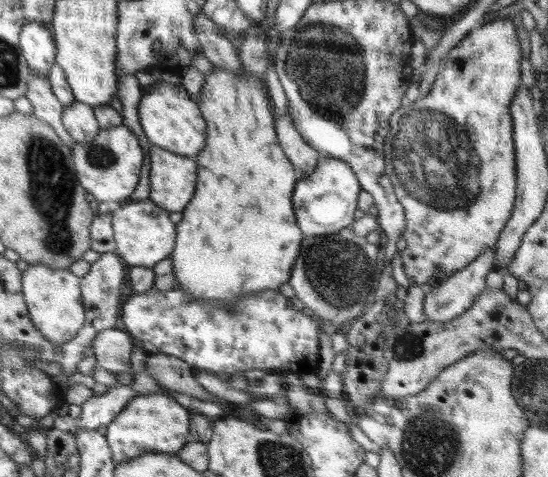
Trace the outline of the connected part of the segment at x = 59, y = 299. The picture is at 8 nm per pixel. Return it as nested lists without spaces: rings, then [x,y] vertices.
[[[35,263],[22,272],[22,294],[28,309],[29,318],[39,334],[53,344],[61,354],[62,346],[77,336],[85,320],[85,308],[82,304],[81,278],[69,269],[53,269]]]

